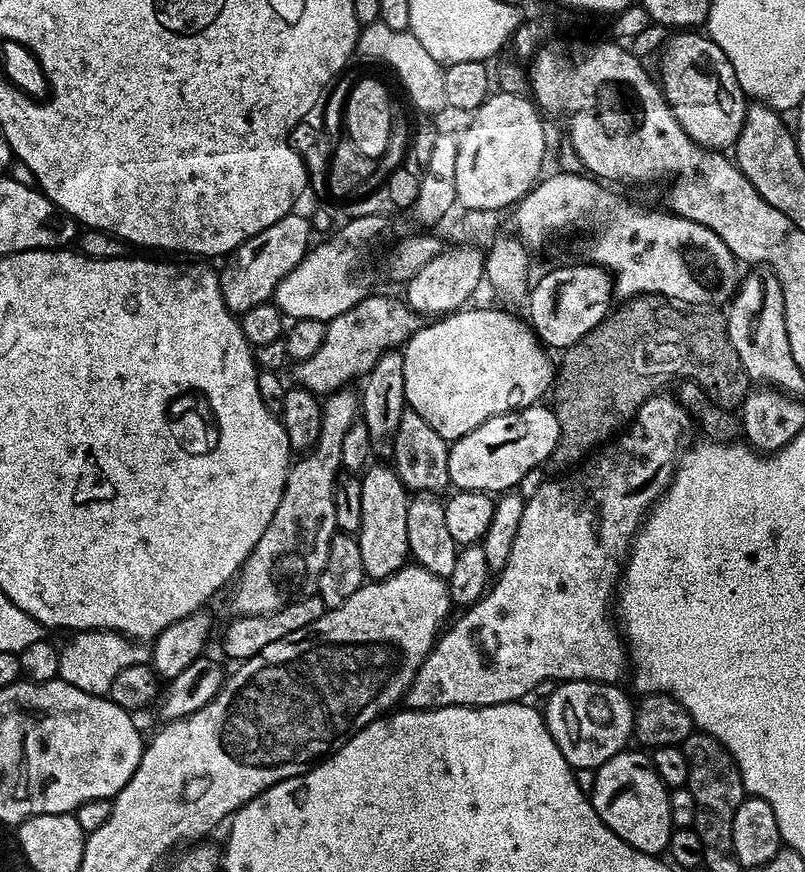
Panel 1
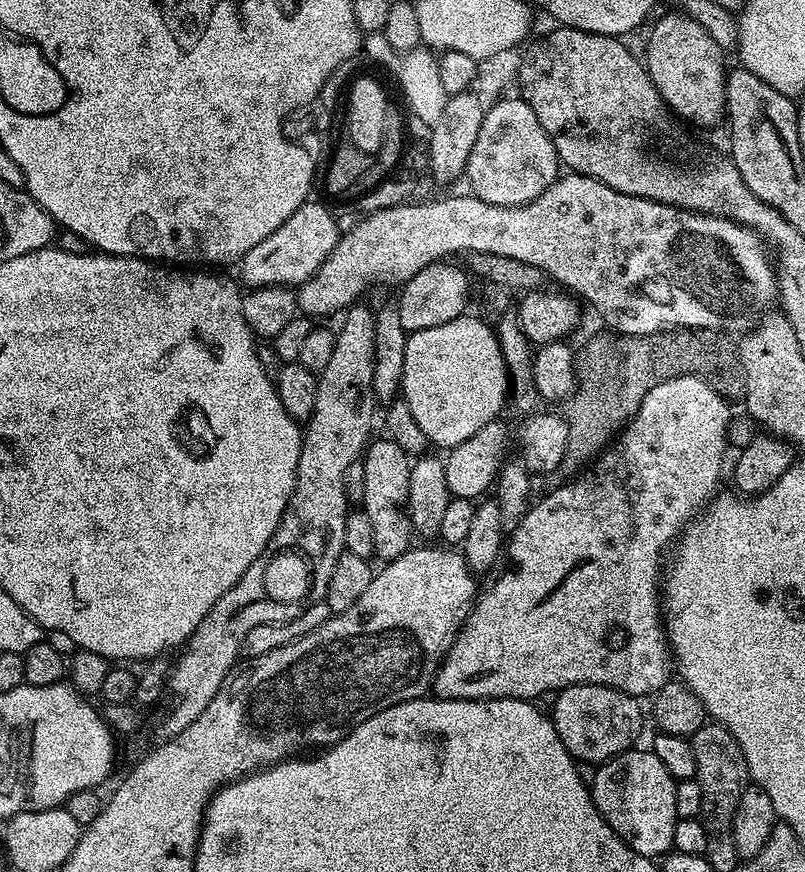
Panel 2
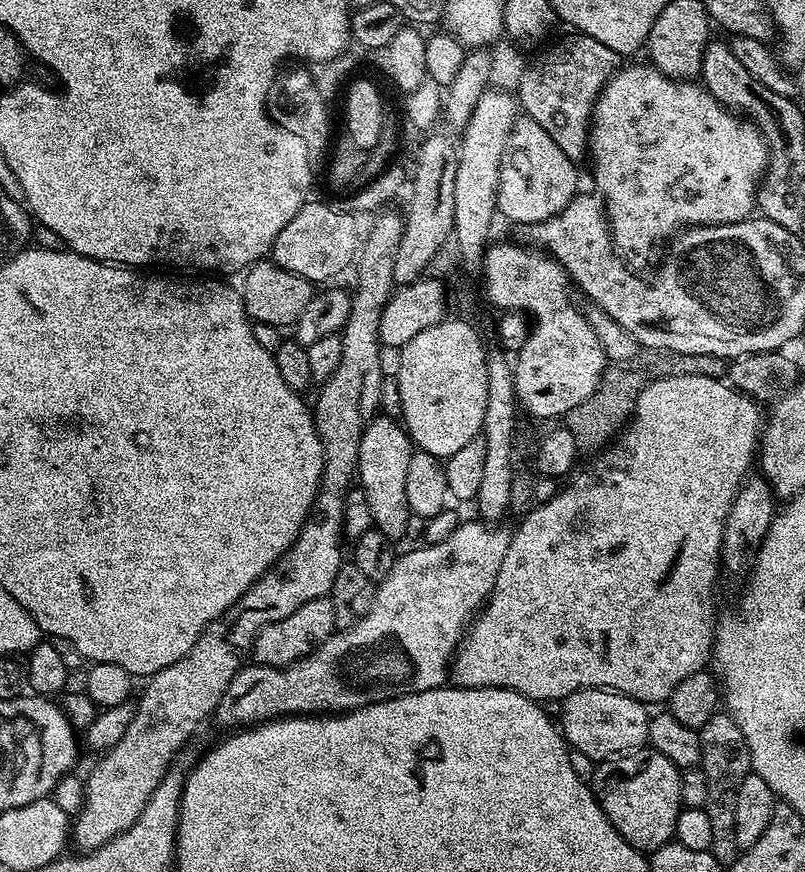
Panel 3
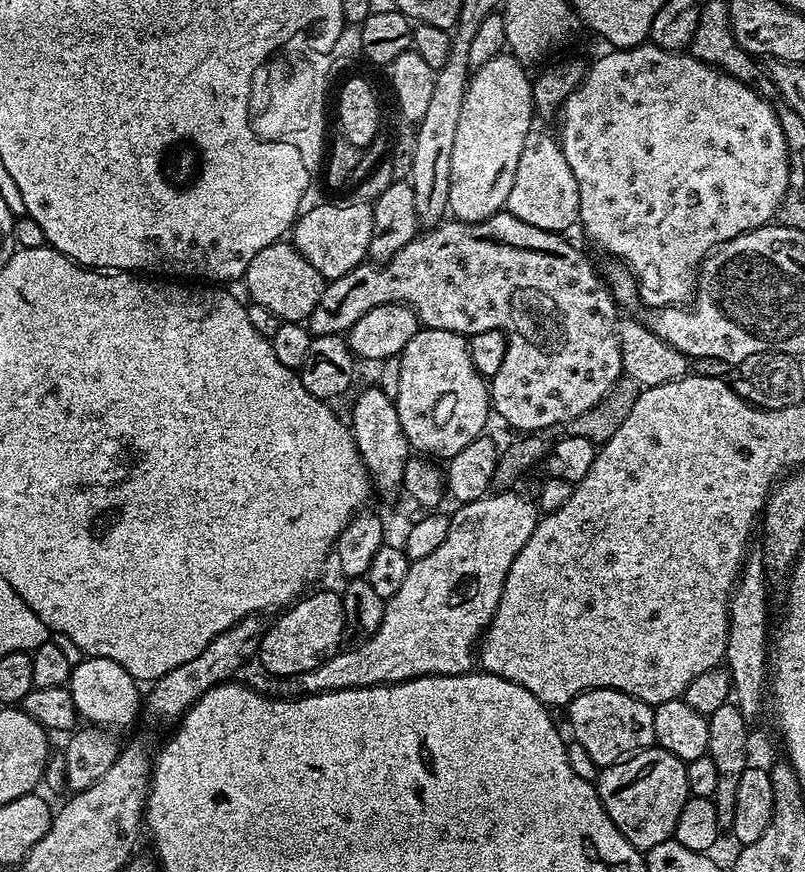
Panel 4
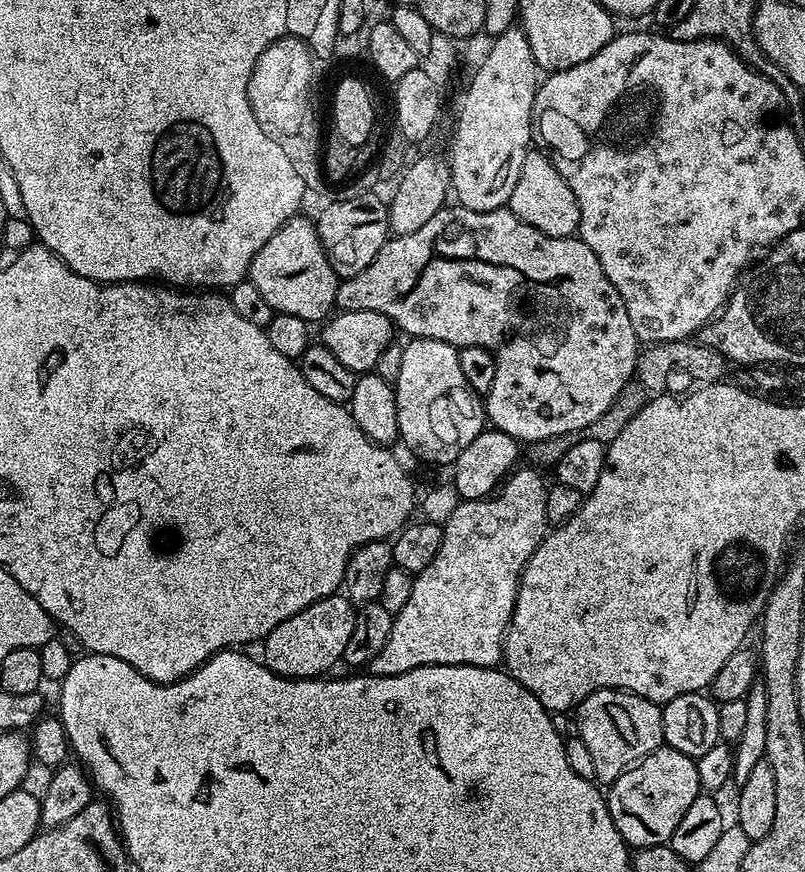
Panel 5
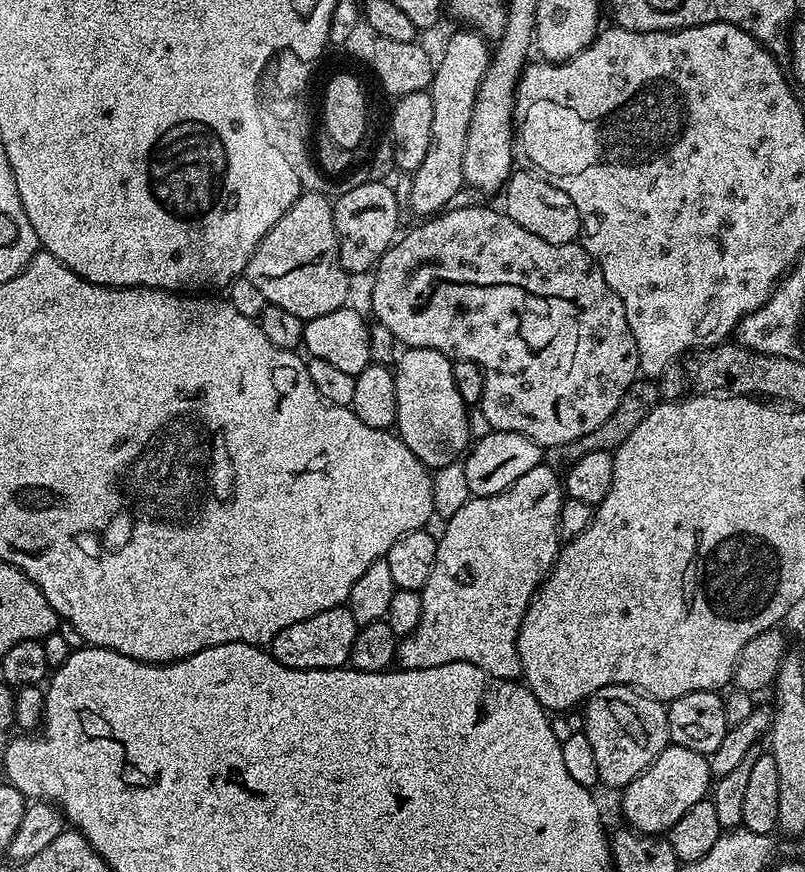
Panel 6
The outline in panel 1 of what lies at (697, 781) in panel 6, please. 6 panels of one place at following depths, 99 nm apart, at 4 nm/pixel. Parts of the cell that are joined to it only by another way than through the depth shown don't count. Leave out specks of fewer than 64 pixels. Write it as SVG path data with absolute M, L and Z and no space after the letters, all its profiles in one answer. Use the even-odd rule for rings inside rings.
M625 750L611 756L596 769L596 781L590 799L598 818L611 832L618 834L636 852L660 856L667 849L674 831L671 820L668 789L654 770L652 757L647 751Z

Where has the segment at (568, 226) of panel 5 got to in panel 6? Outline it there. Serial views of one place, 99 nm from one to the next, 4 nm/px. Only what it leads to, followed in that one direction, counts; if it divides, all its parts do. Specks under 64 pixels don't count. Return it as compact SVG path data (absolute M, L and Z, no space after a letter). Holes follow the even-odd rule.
M516 170L508 177L508 183L502 189L503 211L508 213L511 220L518 222L522 230L530 230L530 234L538 234L538 238L546 242L573 243L582 232L578 206L574 206L574 202L570 202L570 194L563 192L551 179L532 172Z

